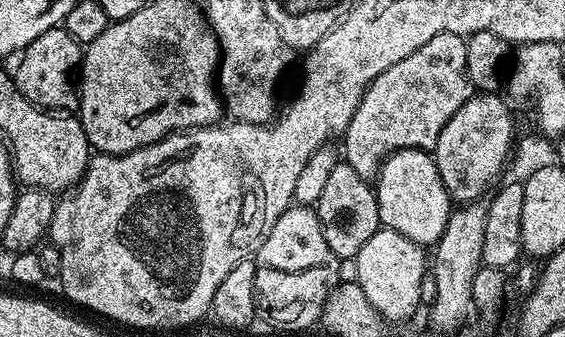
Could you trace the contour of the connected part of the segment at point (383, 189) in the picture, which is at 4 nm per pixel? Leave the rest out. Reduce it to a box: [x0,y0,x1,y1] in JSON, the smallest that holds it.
[374,148,454,246]

